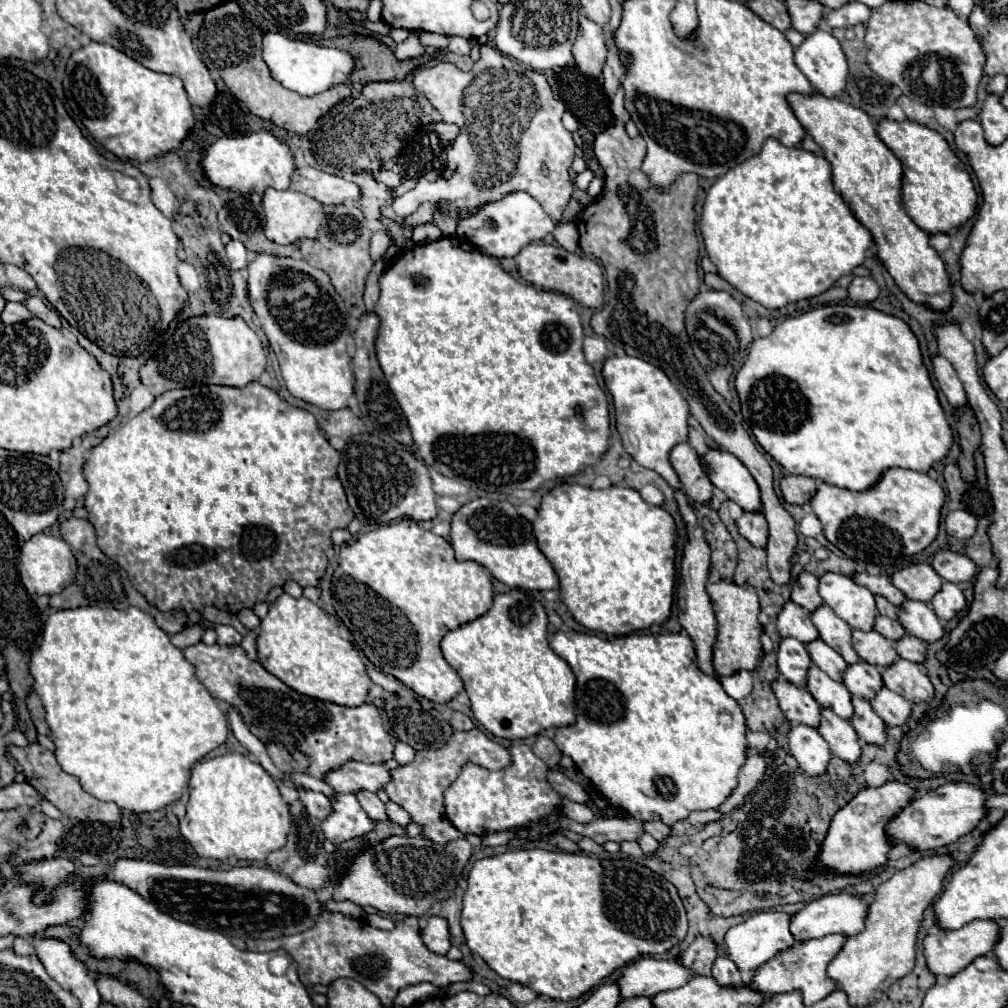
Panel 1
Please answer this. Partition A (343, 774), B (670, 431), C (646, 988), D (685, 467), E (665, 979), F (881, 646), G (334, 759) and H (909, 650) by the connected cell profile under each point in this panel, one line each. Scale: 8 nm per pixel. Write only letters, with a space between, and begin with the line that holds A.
A
B
C E
D
F
G
H

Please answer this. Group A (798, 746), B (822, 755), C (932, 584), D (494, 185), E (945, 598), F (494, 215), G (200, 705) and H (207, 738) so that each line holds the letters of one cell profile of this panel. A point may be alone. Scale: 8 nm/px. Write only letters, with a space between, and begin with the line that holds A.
A B
C
D
E
F
G H

